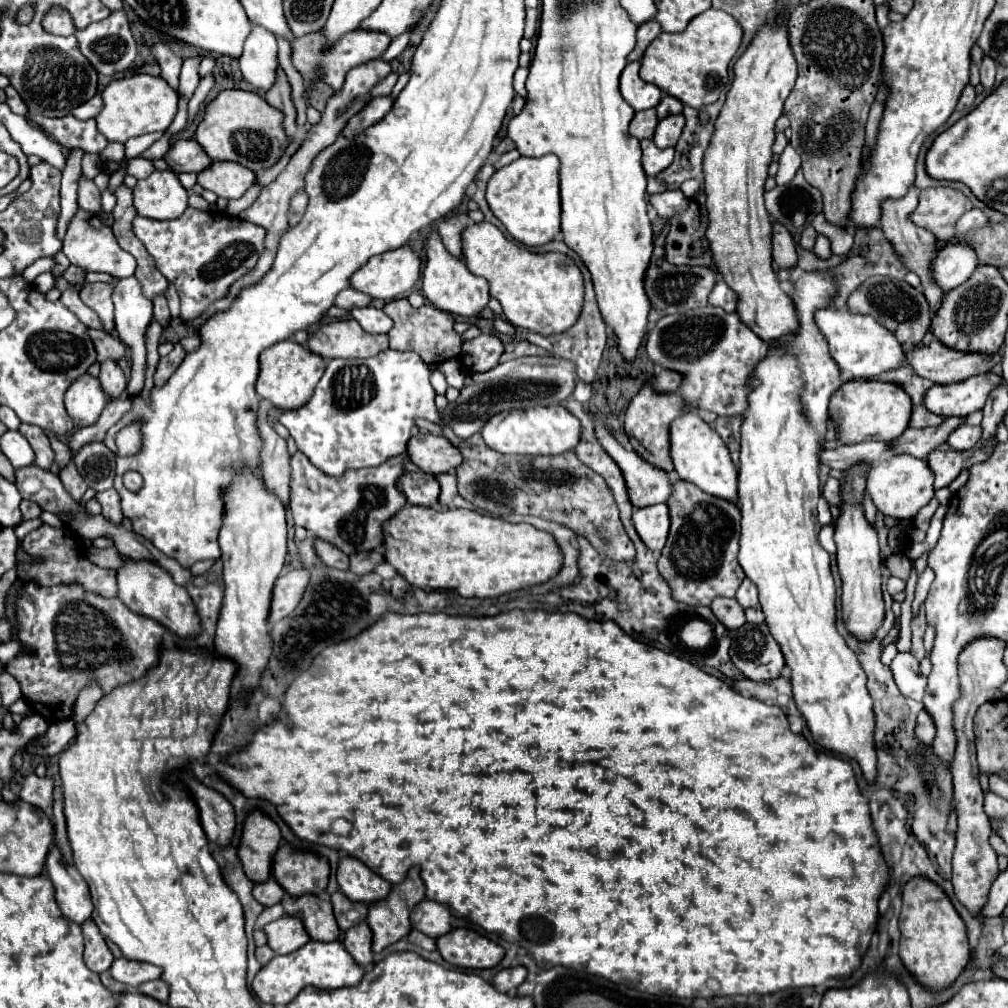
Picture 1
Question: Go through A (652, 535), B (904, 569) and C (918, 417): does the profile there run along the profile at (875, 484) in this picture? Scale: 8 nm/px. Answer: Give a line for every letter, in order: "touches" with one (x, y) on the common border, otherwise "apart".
A: apart
B: apart
C: apart

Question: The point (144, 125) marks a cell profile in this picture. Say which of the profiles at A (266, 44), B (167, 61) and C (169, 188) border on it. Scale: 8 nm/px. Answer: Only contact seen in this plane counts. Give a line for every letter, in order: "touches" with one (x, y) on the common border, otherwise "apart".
A: apart
B: touches (169, 85)
C: apart

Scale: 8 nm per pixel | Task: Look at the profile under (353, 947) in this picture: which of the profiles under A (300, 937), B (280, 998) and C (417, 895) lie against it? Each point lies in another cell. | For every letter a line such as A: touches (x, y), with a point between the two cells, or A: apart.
A: apart
B: touches (350, 954)
C: touches (372, 936)

